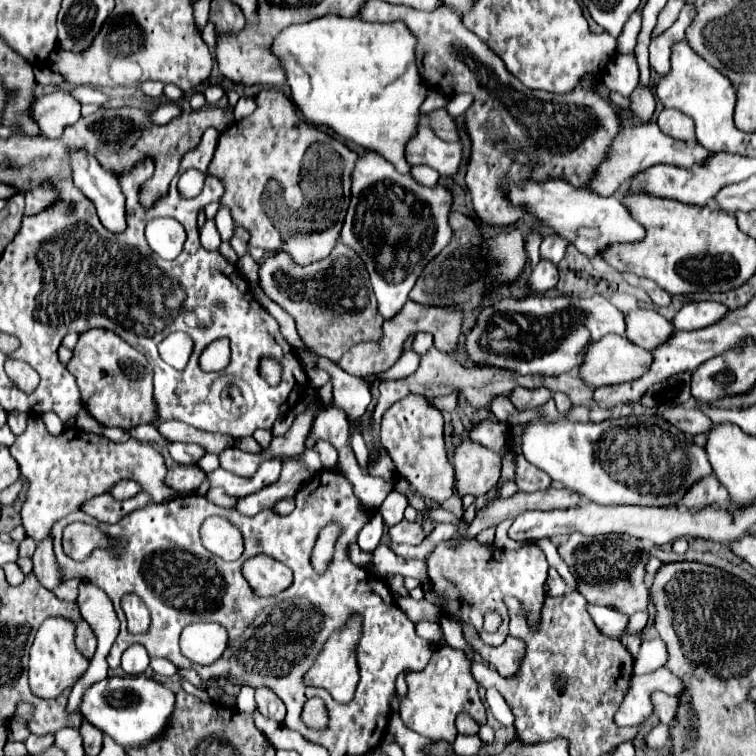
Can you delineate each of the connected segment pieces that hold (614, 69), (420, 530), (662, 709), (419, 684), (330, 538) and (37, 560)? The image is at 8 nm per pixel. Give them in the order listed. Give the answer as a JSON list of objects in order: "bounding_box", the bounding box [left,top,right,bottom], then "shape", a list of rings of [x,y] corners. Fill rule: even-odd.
[{"bounding_box":[602,55,638,97],"shape":[[[618,55],[618,57],[614,57],[606,67],[602,83],[610,91],[616,91],[616,93],[620,93],[624,97],[630,97],[632,91],[638,87],[636,57],[634,55]]]},{"bounding_box":[390,519,424,545],"shape":[[[403,519],[397,525],[390,527],[390,533],[402,533],[400,543],[412,543],[418,545],[424,539],[424,527],[418,521],[409,522]]]},{"bounding_box":[652,693,680,725],"shape":[[[656,693],[656,695],[652,695],[652,703],[654,703],[654,713],[658,715],[660,723],[670,725],[676,719],[676,711],[678,711],[678,705],[680,705],[680,701],[676,697]]]},{"bounding_box":[400,649,486,743],"shape":[[[434,649],[430,663],[422,671],[414,671],[406,675],[408,693],[400,703],[400,717],[404,725],[410,729],[410,717],[412,717],[412,731],[428,737],[438,739],[442,735],[442,741],[454,743],[456,727],[454,719],[460,711],[470,713],[478,723],[486,721],[486,709],[478,697],[478,683],[472,677],[470,661],[466,659],[464,651],[458,649]]]},{"bounding_box":[312,525,340,573],"shape":[[[328,525],[328,527],[320,533],[320,537],[318,537],[318,541],[316,541],[316,547],[314,547],[314,553],[312,553],[312,565],[314,565],[314,569],[316,569],[318,573],[322,573],[322,571],[326,569],[328,561],[332,559],[334,541],[336,541],[338,533],[340,533],[340,529],[338,529],[336,525]]]},{"bounding_box":[32,537,62,589],"shape":[[[46,537],[44,541],[38,543],[32,561],[34,561],[34,575],[46,589],[54,589],[62,583],[58,577],[58,565],[56,565],[56,559],[52,553],[52,539],[50,537]]]}]

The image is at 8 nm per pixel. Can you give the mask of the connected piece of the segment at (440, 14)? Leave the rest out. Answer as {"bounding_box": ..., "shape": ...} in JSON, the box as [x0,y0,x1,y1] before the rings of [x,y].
{"bounding_box":[358,5,622,237],"shape":[[[362,5],[358,11],[358,19],[374,21],[374,23],[396,23],[402,21],[412,35],[416,35],[416,65],[424,83],[446,95],[456,97],[460,93],[474,95],[474,103],[464,113],[464,127],[470,137],[472,149],[466,165],[466,189],[472,197],[472,207],[480,219],[480,233],[486,237],[488,227],[508,227],[514,225],[522,215],[522,207],[508,205],[504,195],[504,187],[508,183],[522,183],[524,179],[546,181],[554,177],[568,179],[576,187],[588,187],[594,179],[596,169],[604,161],[604,155],[610,151],[614,137],[622,129],[622,117],[616,107],[602,97],[594,89],[578,87],[568,95],[556,95],[548,91],[536,91],[524,87],[514,75],[510,75],[502,63],[502,59],[488,49],[484,41],[480,41],[472,31],[468,31],[458,13],[450,7],[440,5],[436,11],[418,11],[406,5]]]}

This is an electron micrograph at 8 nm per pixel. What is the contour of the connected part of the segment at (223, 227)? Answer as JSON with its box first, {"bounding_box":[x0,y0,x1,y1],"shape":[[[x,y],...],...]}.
{"bounding_box":[214,203,232,241],"shape":[[[220,203],[214,221],[216,221],[216,227],[218,227],[218,231],[220,231],[222,241],[228,241],[228,239],[232,237],[232,215],[230,215],[230,209]]]}

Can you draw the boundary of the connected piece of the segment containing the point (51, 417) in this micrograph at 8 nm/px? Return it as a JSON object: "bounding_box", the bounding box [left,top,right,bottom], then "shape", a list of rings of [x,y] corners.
{"bounding_box":[40,412,63,435],"shape":[[[47,412],[41,414],[40,417],[50,434],[59,435],[63,431],[63,423],[55,413]]]}

